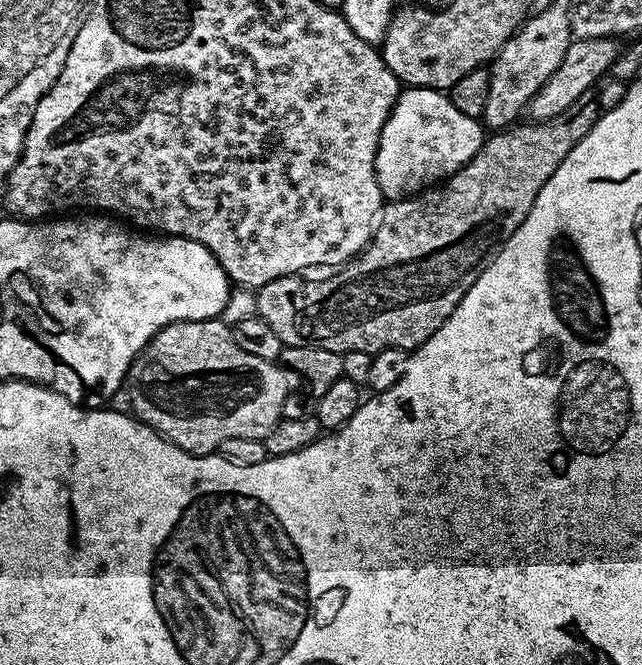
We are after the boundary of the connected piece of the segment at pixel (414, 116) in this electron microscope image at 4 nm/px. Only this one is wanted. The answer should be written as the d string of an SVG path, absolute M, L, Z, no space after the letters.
M411 86L403 89L386 123L383 124L379 146L376 148L375 176L378 178L381 197L388 202L405 200L425 188L441 183L461 169L481 149L485 139L486 130L483 123L455 109L443 91Z

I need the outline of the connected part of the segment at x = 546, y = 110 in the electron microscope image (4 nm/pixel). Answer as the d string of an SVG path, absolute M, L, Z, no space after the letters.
M610 36L585 40L573 39L571 46L566 50L566 58L562 58L558 70L554 70L554 74L546 80L542 90L538 90L538 94L534 94L534 98L528 103L527 115L533 121L539 122L554 118L570 106L574 106L578 98L589 95L611 73L612 64L618 59L621 51L621 41Z

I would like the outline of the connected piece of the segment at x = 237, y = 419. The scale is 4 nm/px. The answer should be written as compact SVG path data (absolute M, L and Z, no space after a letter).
M223 319L191 320L190 322L182 322L179 320L173 324L166 325L141 350L138 358L130 366L126 387L130 394L132 412L137 420L142 420L145 424L149 424L159 436L166 437L174 446L186 450L192 456L210 456L220 449L222 442L226 442L230 438L258 438L264 441L270 434L270 430L274 430L276 423L283 417L284 403L290 391L290 376L279 363L271 360L263 360L254 354L248 353L247 350L242 350L242 346L238 346L238 342L234 342L234 334L232 333L231 327L225 324Z

